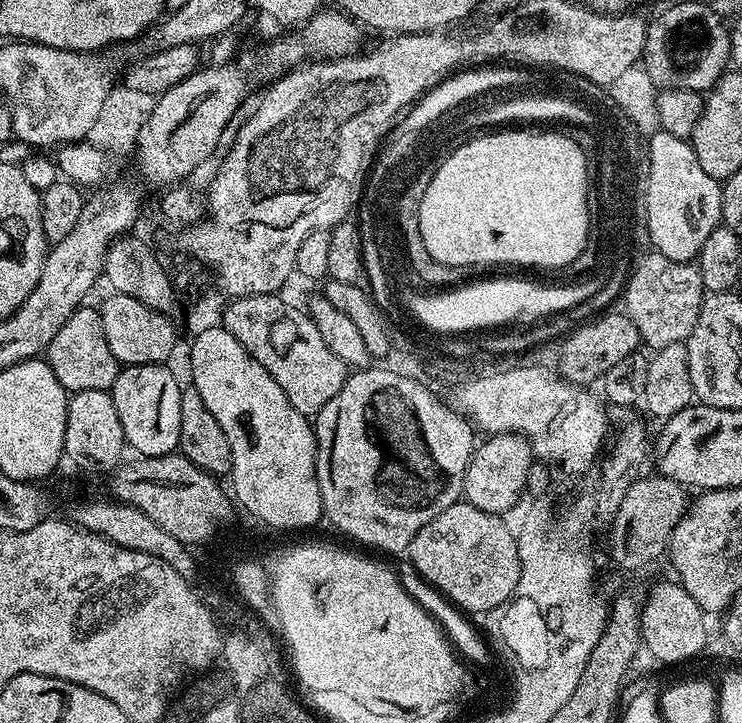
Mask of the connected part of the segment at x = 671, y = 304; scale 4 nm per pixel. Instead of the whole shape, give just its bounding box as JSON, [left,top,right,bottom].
[622,250,705,350]

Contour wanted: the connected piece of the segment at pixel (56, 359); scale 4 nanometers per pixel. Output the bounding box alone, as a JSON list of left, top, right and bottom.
[46,306,121,394]

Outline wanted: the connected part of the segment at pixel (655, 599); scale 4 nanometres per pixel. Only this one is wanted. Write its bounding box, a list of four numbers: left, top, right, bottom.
[640,582,708,664]

